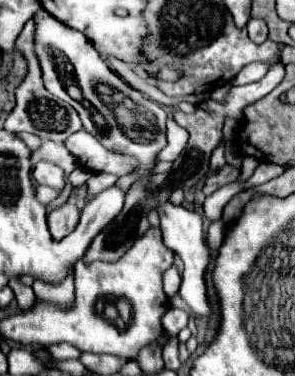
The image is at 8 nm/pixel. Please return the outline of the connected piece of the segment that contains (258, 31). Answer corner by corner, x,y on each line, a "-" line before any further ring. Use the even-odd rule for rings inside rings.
249,19
247,23
247,33
249,33
249,39
253,43
263,43
267,41
267,25
261,21
261,19

